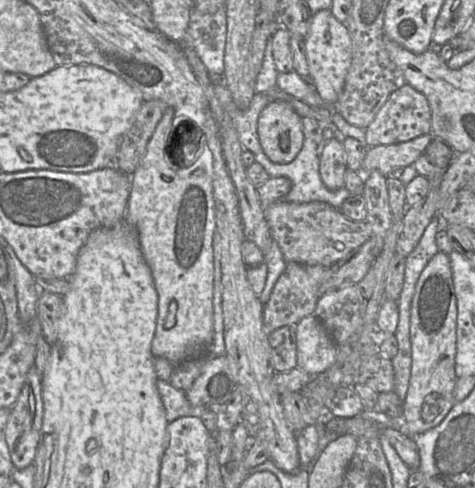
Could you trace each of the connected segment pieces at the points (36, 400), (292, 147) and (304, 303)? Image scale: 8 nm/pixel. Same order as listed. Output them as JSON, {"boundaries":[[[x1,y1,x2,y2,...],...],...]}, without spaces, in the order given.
{"boundaries":[[[33,365,27,373,25,383,15,404,10,408,9,418,3,430,14,469,20,470,33,464,35,459,43,418,41,389,42,373]],[[285,101,268,103,259,115,257,131,264,153,274,163,290,163,303,146,302,118]],[[289,262,275,283,270,298,263,306,263,329,270,335,282,326,295,326,305,316,313,315,320,298,319,287,329,267]]]}

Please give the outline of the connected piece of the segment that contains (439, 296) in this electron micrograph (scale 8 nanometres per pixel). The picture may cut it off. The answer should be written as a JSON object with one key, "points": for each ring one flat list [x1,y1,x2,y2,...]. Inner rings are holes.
{"points":[[438,251,421,272,410,310,411,374,402,406,407,435,434,428,454,405,457,304,448,254]]}

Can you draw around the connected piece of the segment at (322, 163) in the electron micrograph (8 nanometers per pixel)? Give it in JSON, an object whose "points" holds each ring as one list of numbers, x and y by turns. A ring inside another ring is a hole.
{"points":[[330,139,319,156,319,173,323,184,329,190,344,187,346,169,343,144,337,139]]}

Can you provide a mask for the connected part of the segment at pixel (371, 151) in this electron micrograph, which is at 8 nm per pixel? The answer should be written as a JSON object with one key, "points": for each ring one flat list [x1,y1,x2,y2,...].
{"points":[[430,133,407,142,368,147,361,173,377,170,387,176,399,167,413,165,434,138]]}

